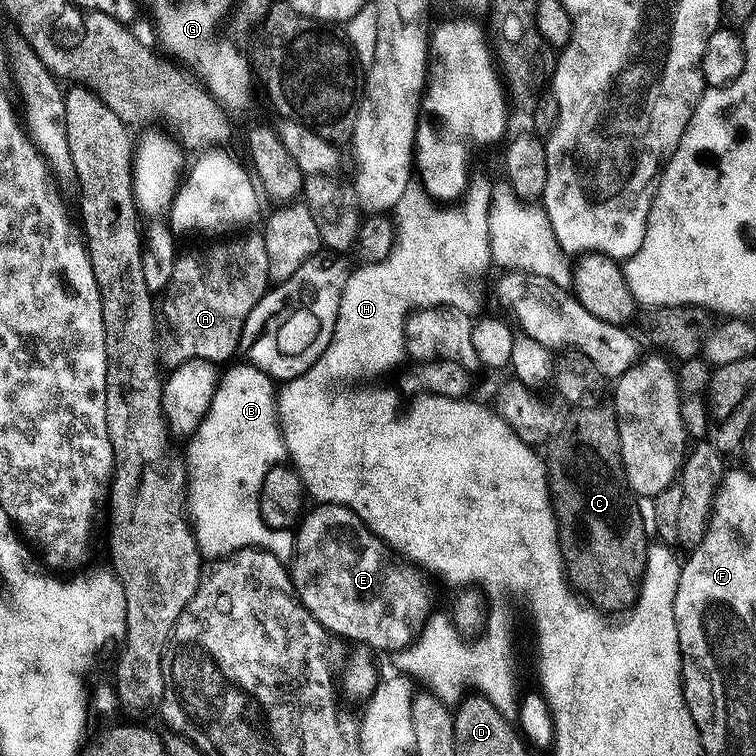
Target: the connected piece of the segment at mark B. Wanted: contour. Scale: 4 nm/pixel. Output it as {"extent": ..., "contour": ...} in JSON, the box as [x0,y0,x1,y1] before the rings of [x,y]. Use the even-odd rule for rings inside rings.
{"extent":[186,362,296,562],"contour":[[[239,362],[240,364],[233,363],[231,366],[233,368],[228,368],[219,373],[215,388],[212,391],[212,396],[209,398],[208,407],[204,411],[204,416],[200,419],[200,424],[197,425],[196,431],[192,433],[190,439],[187,441],[188,444],[188,452],[186,451],[186,463],[188,466],[188,502],[187,502],[187,509],[188,515],[192,522],[192,532],[196,536],[196,541],[198,542],[198,550],[200,551],[201,557],[205,561],[208,562],[215,562],[220,559],[221,556],[229,556],[231,552],[237,552],[238,550],[242,550],[243,548],[261,548],[263,552],[269,552],[270,554],[274,554],[274,558],[278,558],[279,560],[283,560],[285,562],[291,561],[292,559],[292,552],[296,549],[296,537],[293,535],[291,531],[287,528],[271,528],[270,526],[266,526],[262,522],[262,514],[260,513],[260,491],[262,490],[262,478],[266,478],[266,474],[270,474],[270,470],[272,468],[278,467],[278,465],[285,463],[288,451],[286,450],[286,446],[284,445],[284,439],[282,438],[282,430],[280,429],[280,419],[276,416],[276,394],[278,391],[277,385],[274,383],[273,379],[267,374],[265,374],[262,370],[255,368],[252,364],[247,362]]]}

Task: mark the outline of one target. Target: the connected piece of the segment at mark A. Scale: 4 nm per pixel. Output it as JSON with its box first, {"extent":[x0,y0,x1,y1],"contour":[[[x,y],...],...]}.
{"extent":[162,231,270,366],"contour":[[[259,231],[251,232],[217,239],[217,244],[201,252],[181,251],[172,261],[164,316],[162,312],[165,365],[175,366],[188,360],[231,361],[231,356],[237,355],[247,315],[270,288],[266,242]]]}

